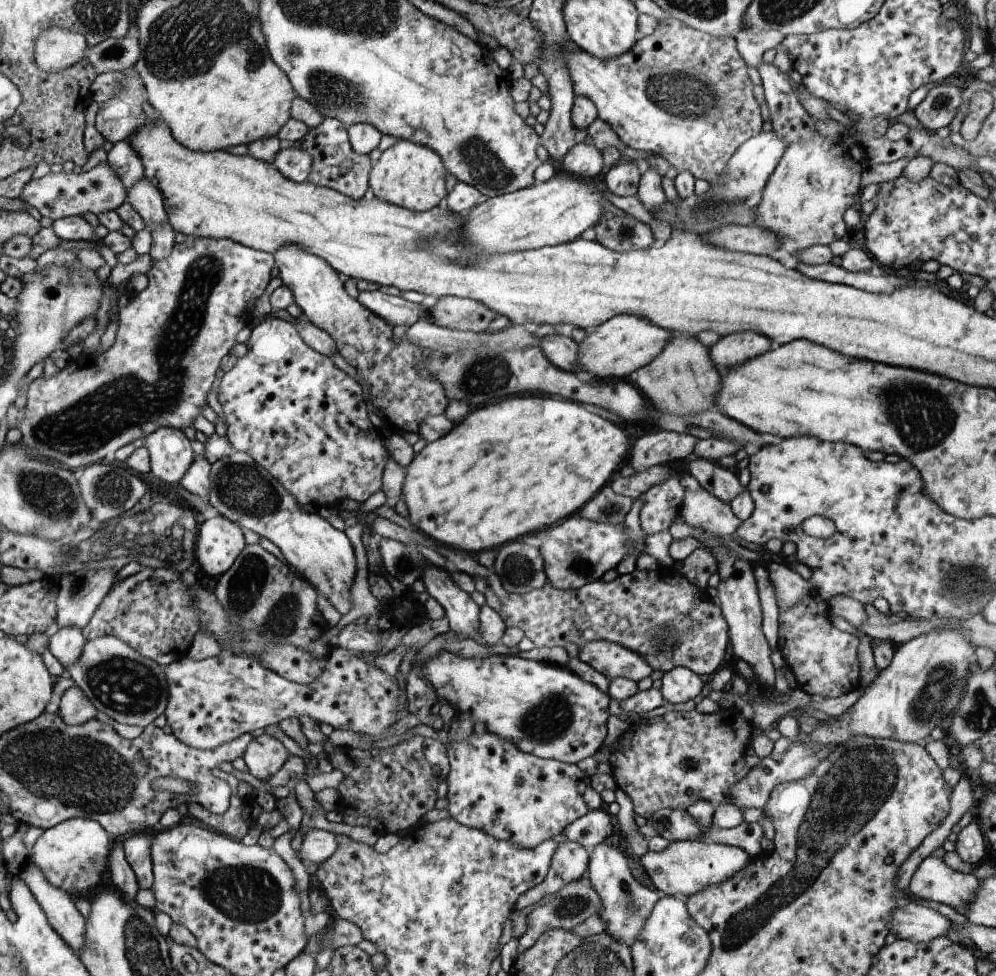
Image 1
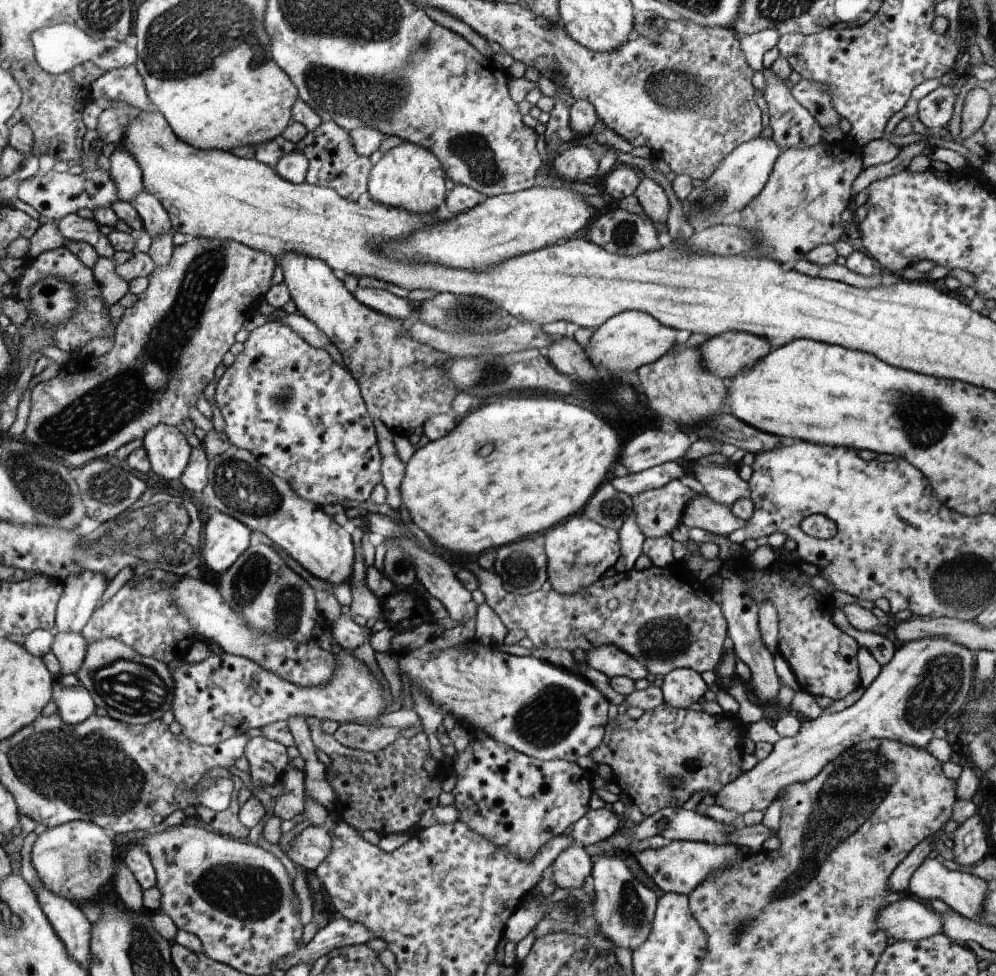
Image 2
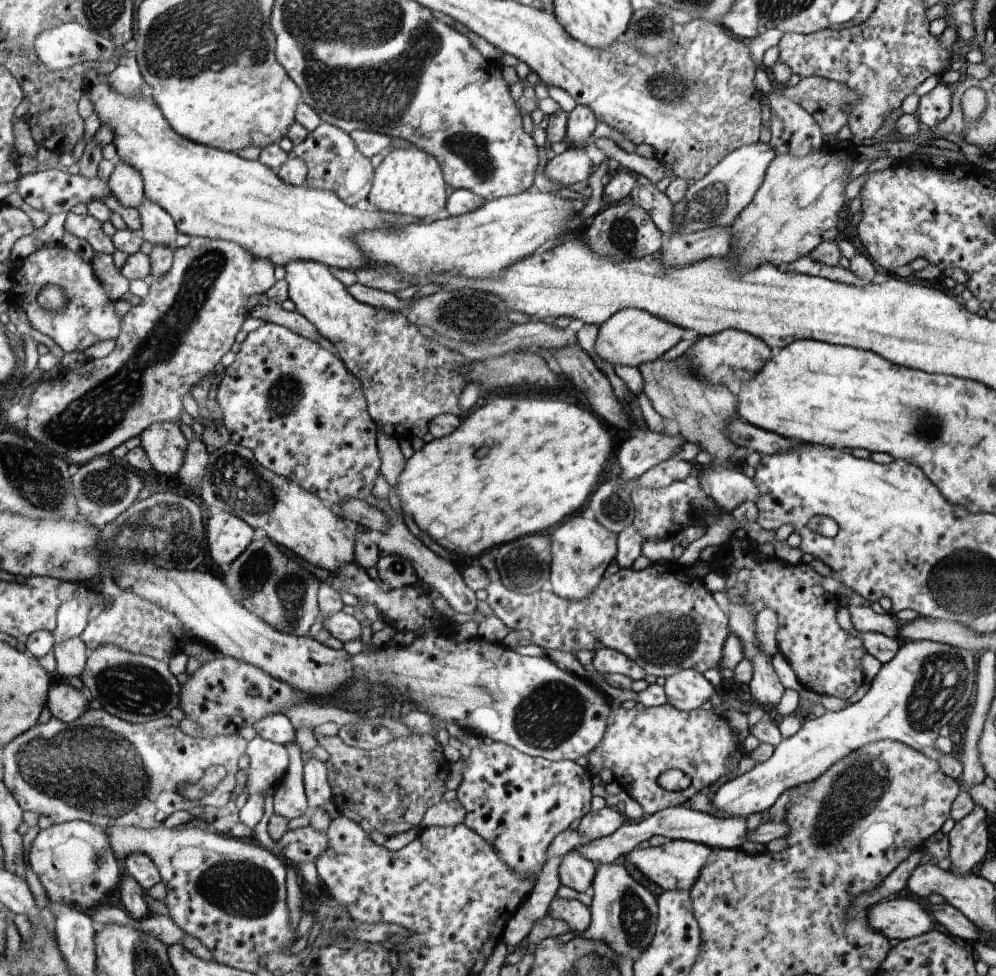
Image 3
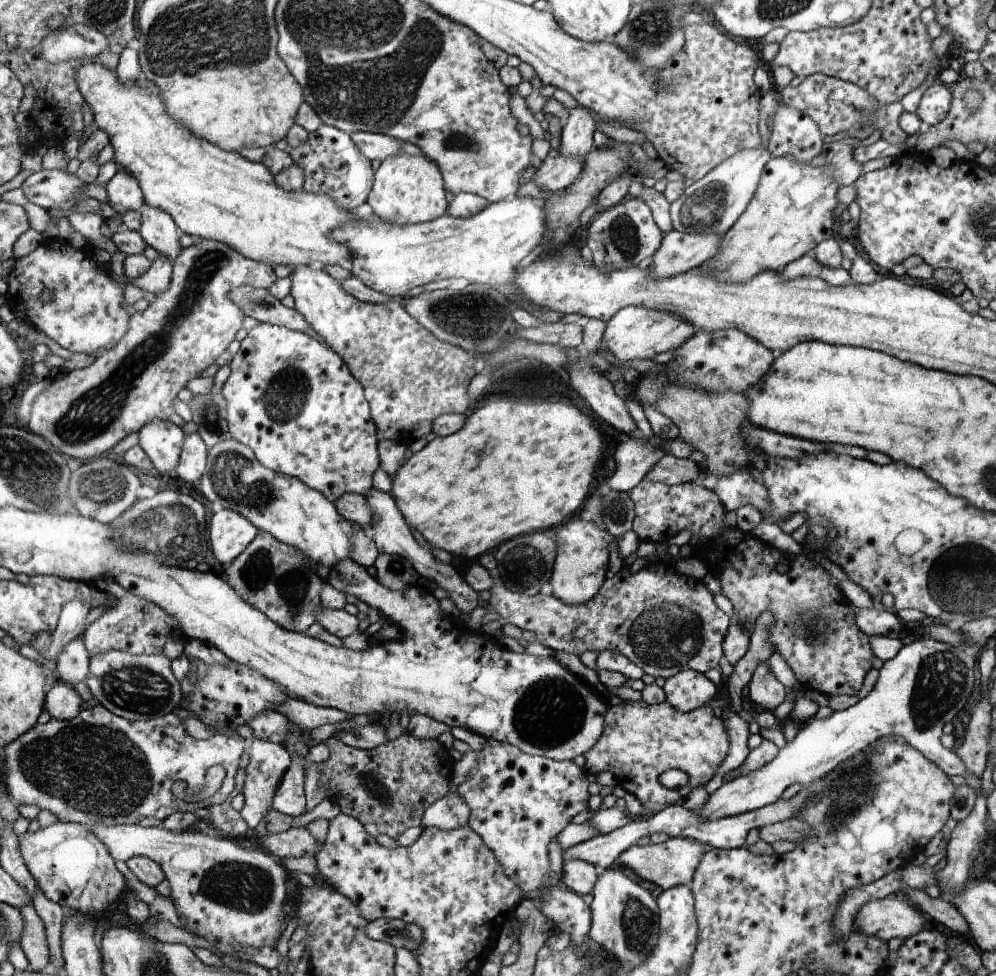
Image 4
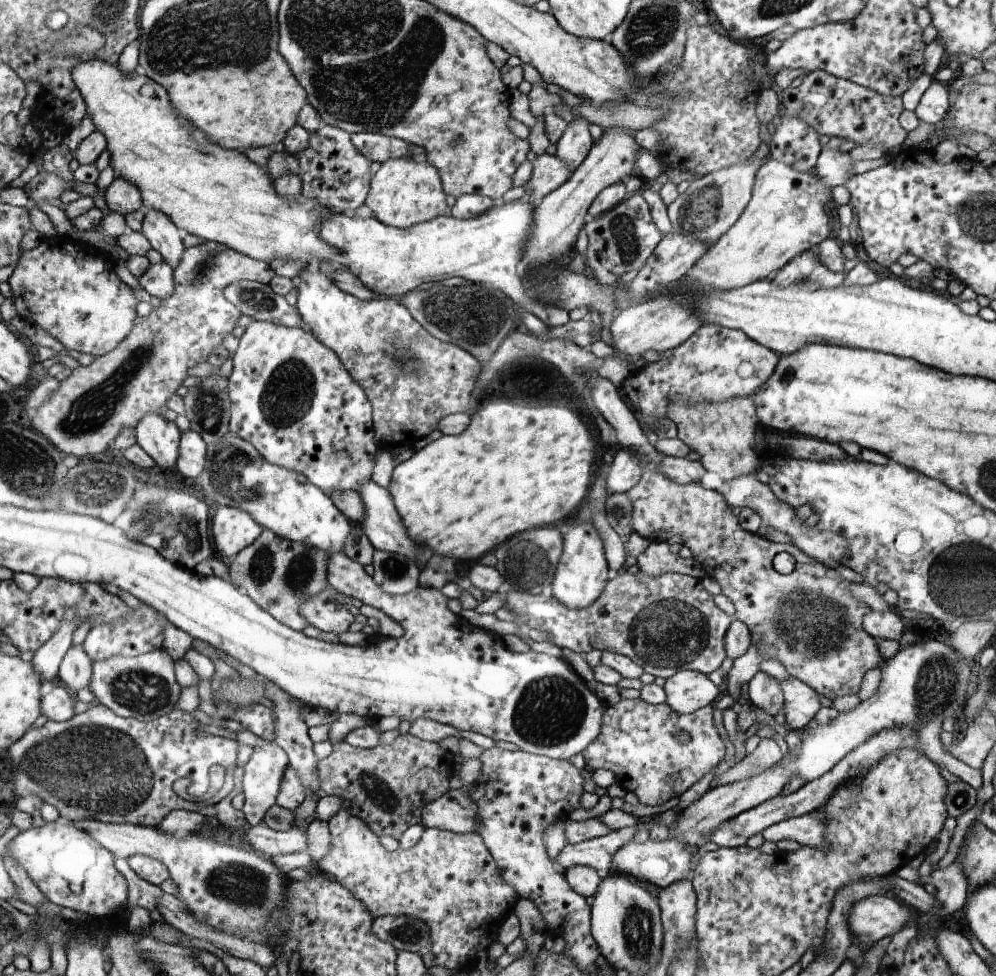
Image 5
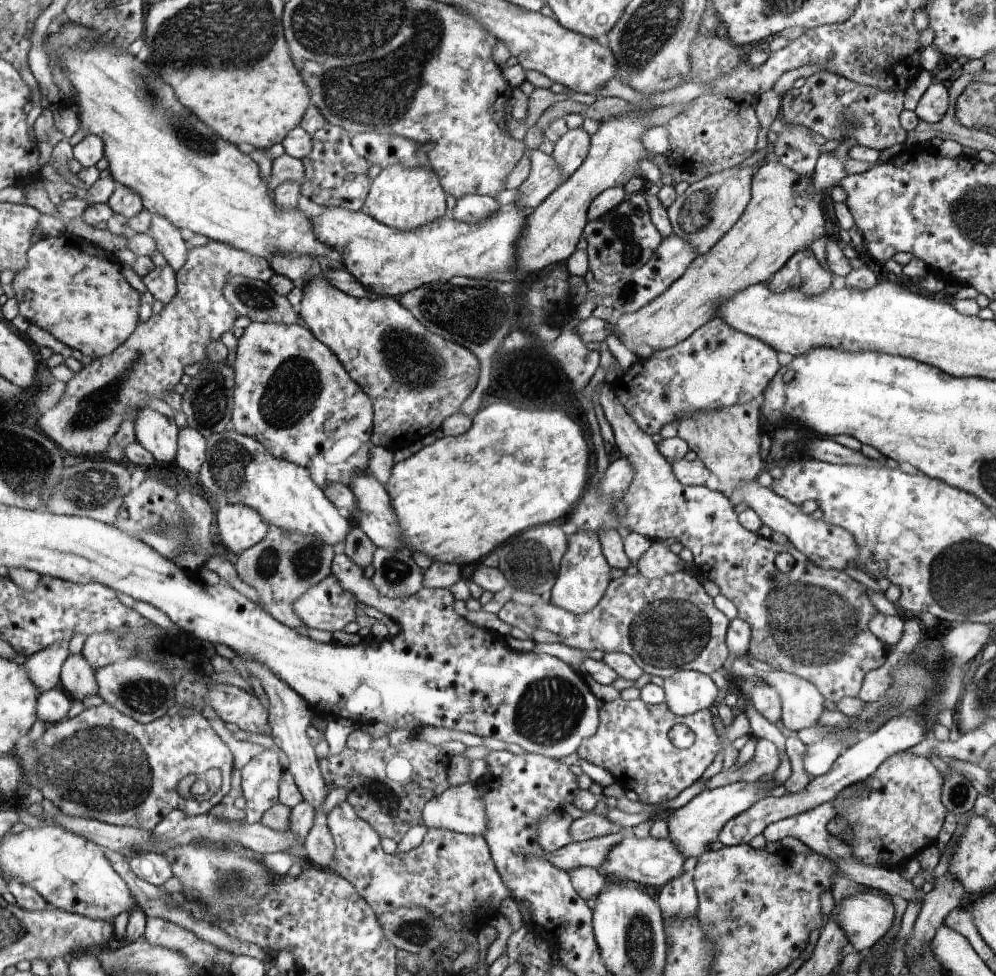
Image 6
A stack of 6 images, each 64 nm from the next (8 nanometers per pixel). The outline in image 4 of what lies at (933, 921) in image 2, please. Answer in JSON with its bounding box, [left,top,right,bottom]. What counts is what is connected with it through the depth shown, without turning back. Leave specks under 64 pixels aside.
[853,894,923,942]

